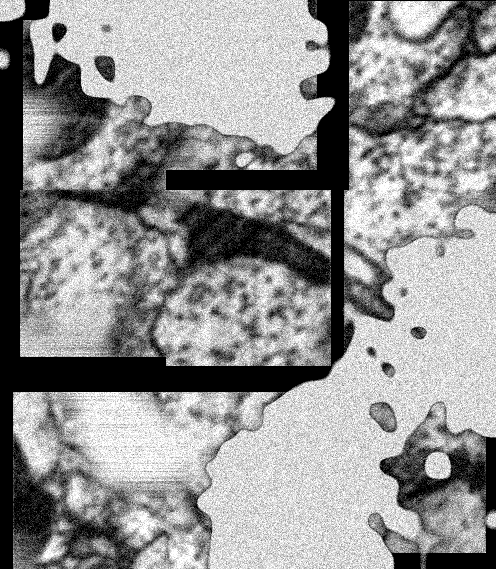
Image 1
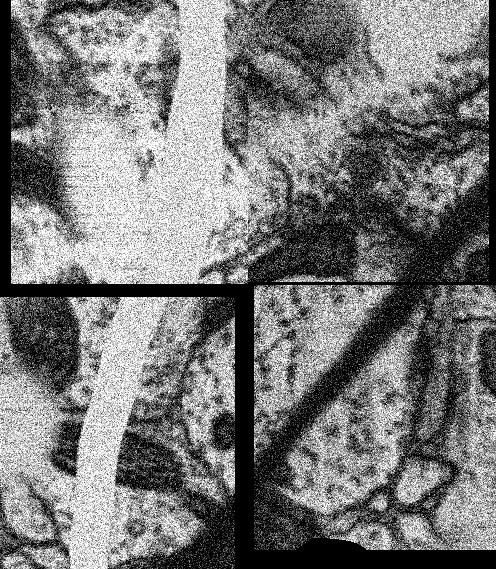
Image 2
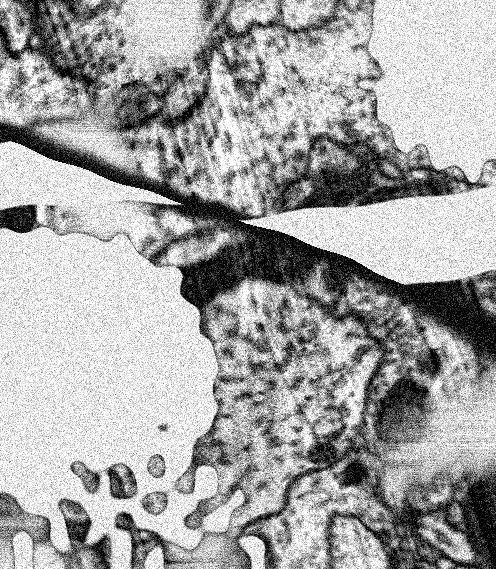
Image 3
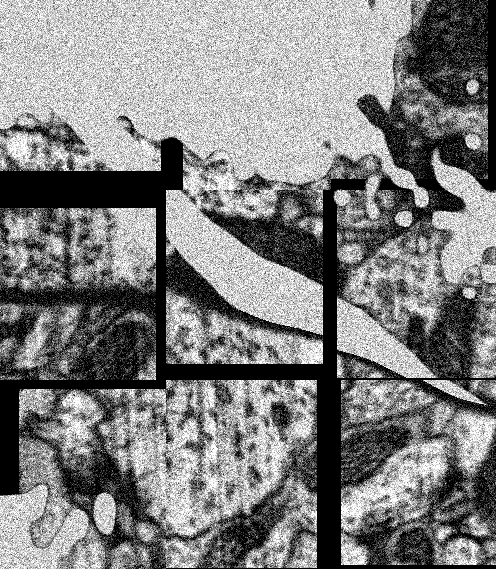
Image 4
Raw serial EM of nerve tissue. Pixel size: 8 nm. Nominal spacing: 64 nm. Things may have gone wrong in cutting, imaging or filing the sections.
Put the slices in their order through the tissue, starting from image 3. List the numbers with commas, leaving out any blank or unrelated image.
3, 1, 4, 2

